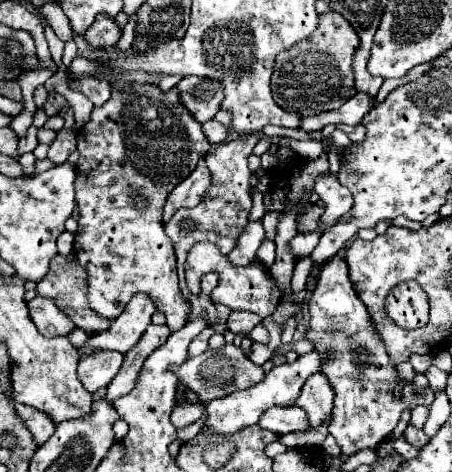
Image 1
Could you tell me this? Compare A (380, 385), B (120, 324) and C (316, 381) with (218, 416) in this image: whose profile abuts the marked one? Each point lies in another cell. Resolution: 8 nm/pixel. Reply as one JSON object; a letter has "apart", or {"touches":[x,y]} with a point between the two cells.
{"A":{"touches":[321,352]},"B":"apart","C":{"touches":[304,384]}}

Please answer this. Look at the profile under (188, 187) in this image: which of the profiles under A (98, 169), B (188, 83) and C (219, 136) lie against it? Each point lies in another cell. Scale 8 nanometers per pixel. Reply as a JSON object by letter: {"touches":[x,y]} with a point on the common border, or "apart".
{"A":{"touches":[174,188]},"B":"apart","C":"apart"}

